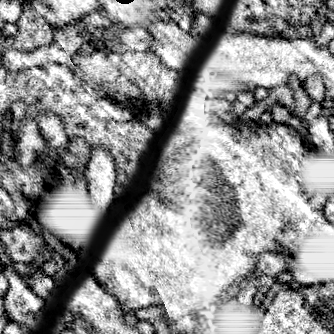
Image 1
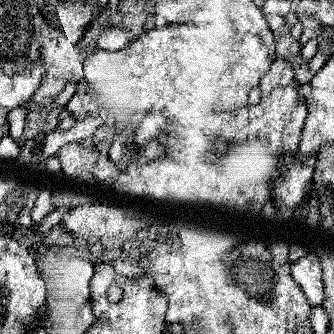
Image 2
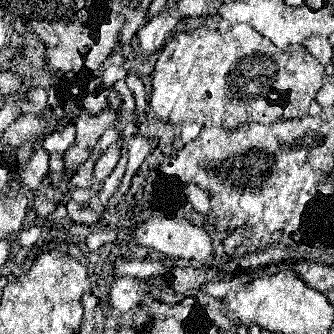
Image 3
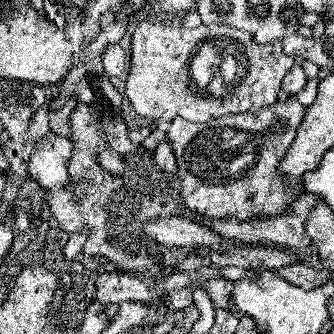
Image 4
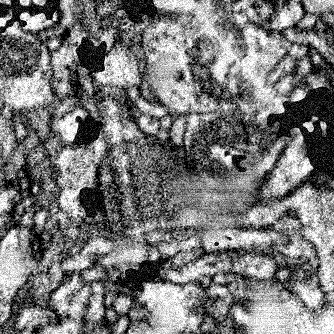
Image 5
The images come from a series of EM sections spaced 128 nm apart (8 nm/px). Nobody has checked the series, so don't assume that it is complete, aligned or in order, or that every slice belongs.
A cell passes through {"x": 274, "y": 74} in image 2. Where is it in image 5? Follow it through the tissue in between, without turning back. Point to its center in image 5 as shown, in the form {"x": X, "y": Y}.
{"x": 287, "y": 66}

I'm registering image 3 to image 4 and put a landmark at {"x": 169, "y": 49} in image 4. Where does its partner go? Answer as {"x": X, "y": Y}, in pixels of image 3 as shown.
{"x": 199, "y": 60}

